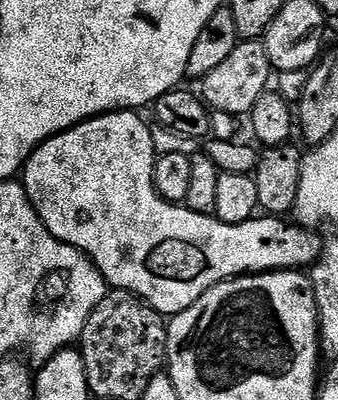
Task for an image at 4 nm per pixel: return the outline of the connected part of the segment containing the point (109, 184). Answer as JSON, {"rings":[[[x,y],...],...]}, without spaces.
{"rings":[[[135,111],[90,117],[44,141],[27,158],[21,173],[22,185],[37,198],[39,218],[45,227],[61,243],[87,254],[108,286],[142,297],[158,313],[178,315],[218,281],[256,273],[303,271],[319,260],[320,234],[287,222],[282,216],[259,215],[240,225],[230,225],[214,215],[195,213],[182,204],[166,201],[155,190],[154,132],[139,117]]]}

